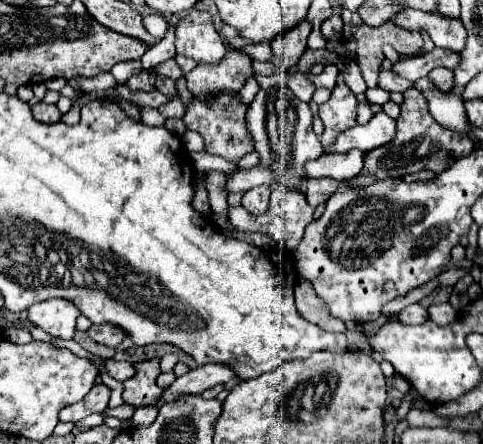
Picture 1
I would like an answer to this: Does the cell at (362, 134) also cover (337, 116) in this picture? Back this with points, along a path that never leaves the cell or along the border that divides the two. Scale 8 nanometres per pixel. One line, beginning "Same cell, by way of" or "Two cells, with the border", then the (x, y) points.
Two cells, with the border (324, 146), (332, 145), (335, 142), (335, 139), (341, 133), (343, 133), (343, 131), (351, 129), (351, 127), (357, 126), (358, 124)

